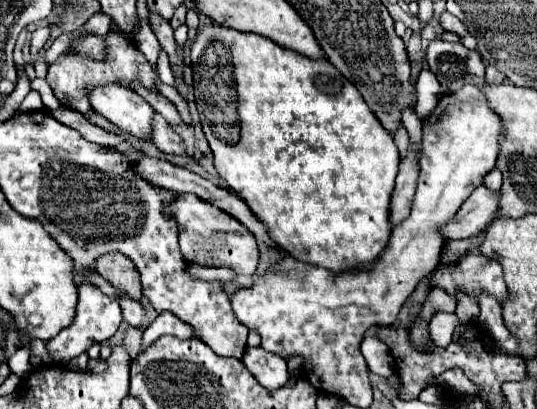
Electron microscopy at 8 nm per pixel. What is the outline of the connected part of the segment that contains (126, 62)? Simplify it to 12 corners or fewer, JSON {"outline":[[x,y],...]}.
{"outline":[[123,33],[105,59],[63,55],[46,81],[61,105],[95,115],[87,87],[139,81],[159,93],[157,67]]}

